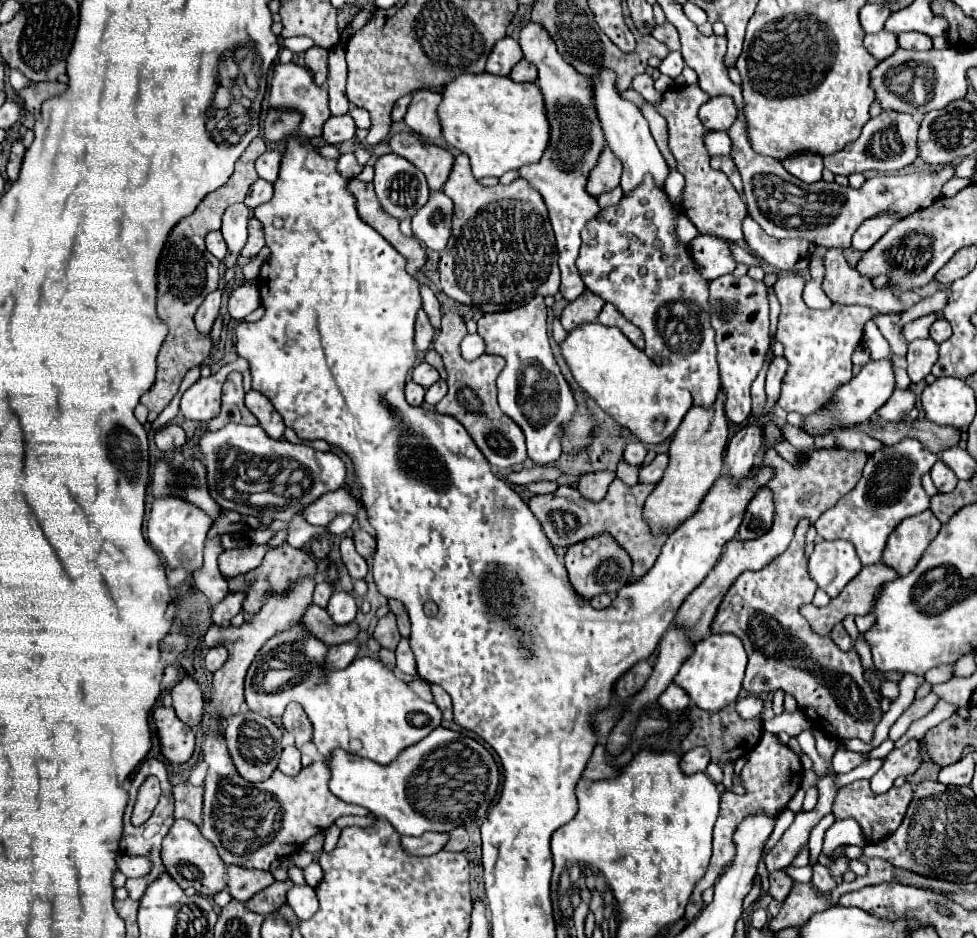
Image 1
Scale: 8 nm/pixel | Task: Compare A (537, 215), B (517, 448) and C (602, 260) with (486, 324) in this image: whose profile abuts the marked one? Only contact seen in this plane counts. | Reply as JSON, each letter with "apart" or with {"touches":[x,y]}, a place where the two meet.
{"A":{"touches":[517,306]},"B":{"touches":[500,407]},"C":"apart"}

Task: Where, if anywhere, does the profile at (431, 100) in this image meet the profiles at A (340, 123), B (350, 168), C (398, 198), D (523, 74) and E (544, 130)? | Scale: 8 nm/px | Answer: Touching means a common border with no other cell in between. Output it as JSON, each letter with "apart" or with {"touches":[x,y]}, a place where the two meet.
{"A":"apart","B":"apart","C":"apart","D":"apart","E":{"touches":[437,113]}}

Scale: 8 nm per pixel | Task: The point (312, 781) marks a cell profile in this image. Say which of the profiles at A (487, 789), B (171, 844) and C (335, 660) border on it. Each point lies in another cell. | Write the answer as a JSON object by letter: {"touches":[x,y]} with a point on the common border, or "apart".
{"A":{"touches":[340,798]},"B":{"touches":[213,845]},"C":"apart"}

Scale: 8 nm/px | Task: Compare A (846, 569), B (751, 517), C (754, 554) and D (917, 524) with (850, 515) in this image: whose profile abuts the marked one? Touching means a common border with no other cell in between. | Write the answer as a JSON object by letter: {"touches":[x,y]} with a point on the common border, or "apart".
{"A":{"touches":[845,541]},"B":"apart","C":{"touches":[846,493]},"D":{"touches":[896,527]}}

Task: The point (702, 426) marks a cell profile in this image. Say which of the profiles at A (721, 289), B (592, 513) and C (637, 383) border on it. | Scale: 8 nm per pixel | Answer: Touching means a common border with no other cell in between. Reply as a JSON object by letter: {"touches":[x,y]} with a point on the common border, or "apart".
{"A":{"touches":[724,407]},"B":{"touches":[645,518]},"C":{"touches":[681,420]}}

